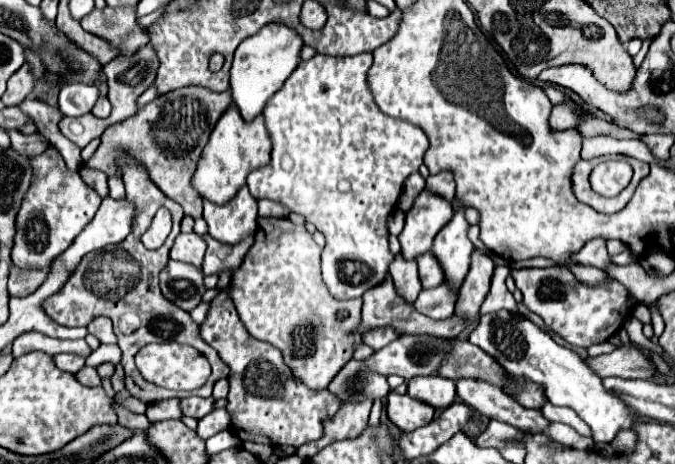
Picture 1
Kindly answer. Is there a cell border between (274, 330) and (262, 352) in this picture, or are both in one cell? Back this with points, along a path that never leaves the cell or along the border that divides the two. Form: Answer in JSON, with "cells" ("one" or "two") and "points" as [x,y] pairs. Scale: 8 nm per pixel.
{"cells":"two","points":[[231,297],[246,330],[255,339],[266,341],[278,347],[286,366],[289,366],[290,370],[293,371],[293,375],[298,377],[306,386]]}

